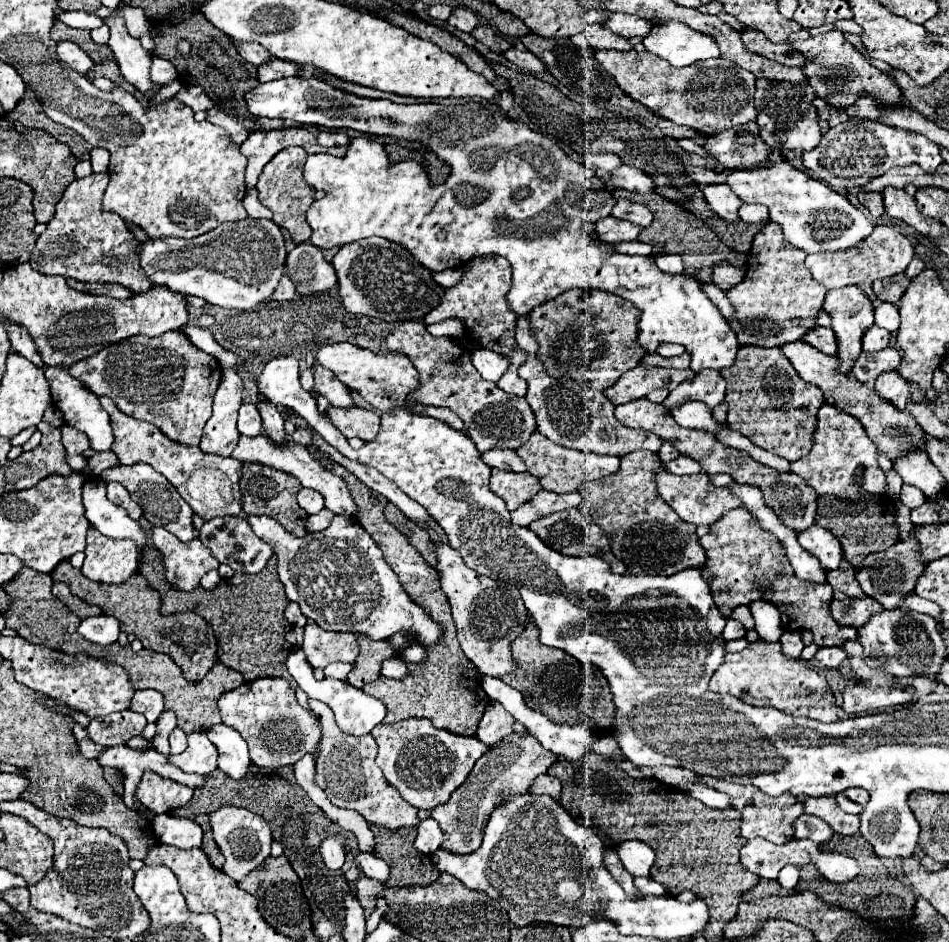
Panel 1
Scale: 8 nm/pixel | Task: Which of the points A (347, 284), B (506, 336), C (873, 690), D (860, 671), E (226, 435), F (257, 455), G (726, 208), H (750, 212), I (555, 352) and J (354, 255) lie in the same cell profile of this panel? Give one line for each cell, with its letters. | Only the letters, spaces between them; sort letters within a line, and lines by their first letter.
A J
B
C D
E
F
G
H
I

